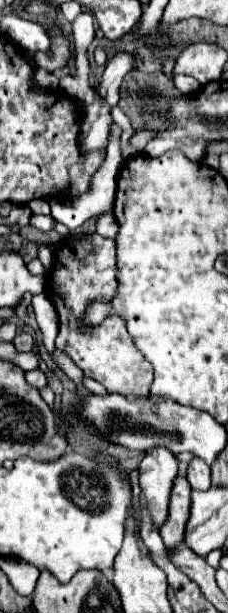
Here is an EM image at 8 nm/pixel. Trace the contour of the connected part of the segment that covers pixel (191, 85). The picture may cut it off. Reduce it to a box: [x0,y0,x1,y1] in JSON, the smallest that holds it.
[174,75,200,95]

